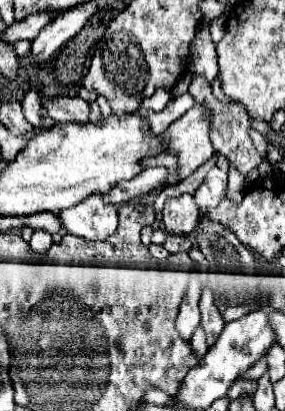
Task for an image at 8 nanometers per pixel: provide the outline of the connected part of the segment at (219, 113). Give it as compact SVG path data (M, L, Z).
M193 76L193 82L189 86L189 94L195 98L197 104L207 106L207 110L211 110L211 144L215 148L217 154L223 154L231 166L235 166L243 176L247 176L251 170L255 170L261 164L261 156L255 150L251 138L249 138L249 114L243 108L243 104L239 102L231 102L231 104L223 104L219 102L213 94L211 94L211 86L205 82L205 78L201 76Z

